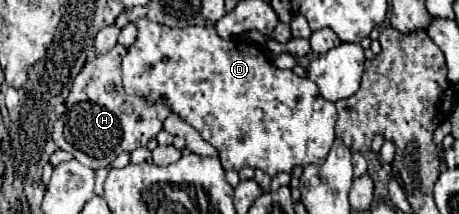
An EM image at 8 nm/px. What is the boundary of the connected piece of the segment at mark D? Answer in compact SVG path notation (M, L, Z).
M140 19L136 23L140 27L140 37L136 39L136 43L130 47L130 53L128 57L124 57L120 69L122 69L122 81L124 81L124 89L126 93L140 93L144 95L146 99L150 101L158 101L160 97L164 97L164 101L170 105L170 109L174 113L178 113L182 119L186 119L200 135L202 139L206 141L208 137L208 143L212 147L216 147L218 151L218 157L224 165L224 169L232 169L232 171L240 171L242 167L252 167L252 169L262 169L264 173L268 173L270 177L276 175L276 173L290 173L296 165L300 167L306 167L310 163L314 165L322 165L326 161L326 155L332 147L332 141L334 141L334 123L336 123L336 107L330 103L330 101L324 101L316 89L316 85L304 77L298 77L294 75L292 71L282 71L278 69L266 55L262 55L262 51L252 45L250 41L238 41L238 39L232 39L232 41L226 41L226 39L220 39L216 35L216 29L204 29L204 27L184 27L184 29L170 29L166 25L156 25L148 19Z

